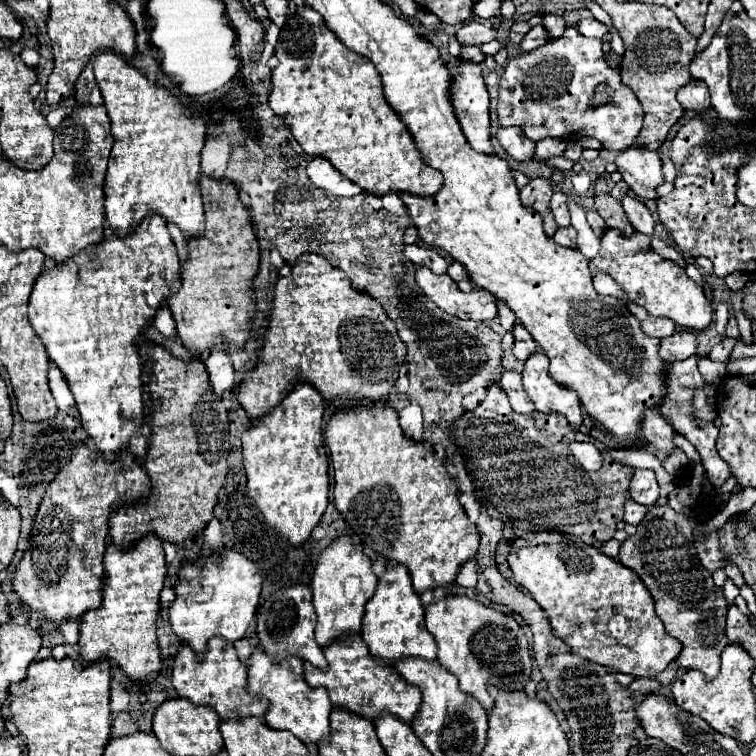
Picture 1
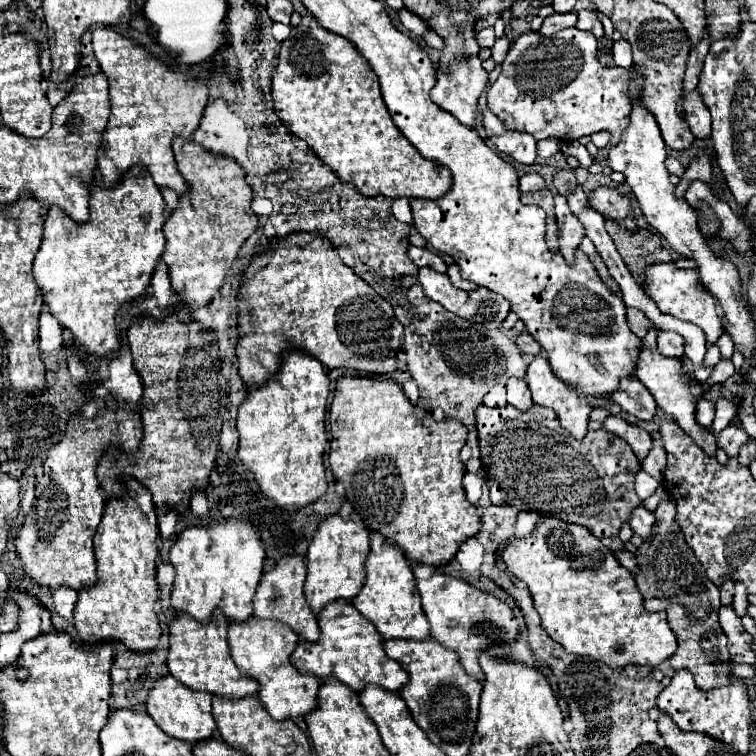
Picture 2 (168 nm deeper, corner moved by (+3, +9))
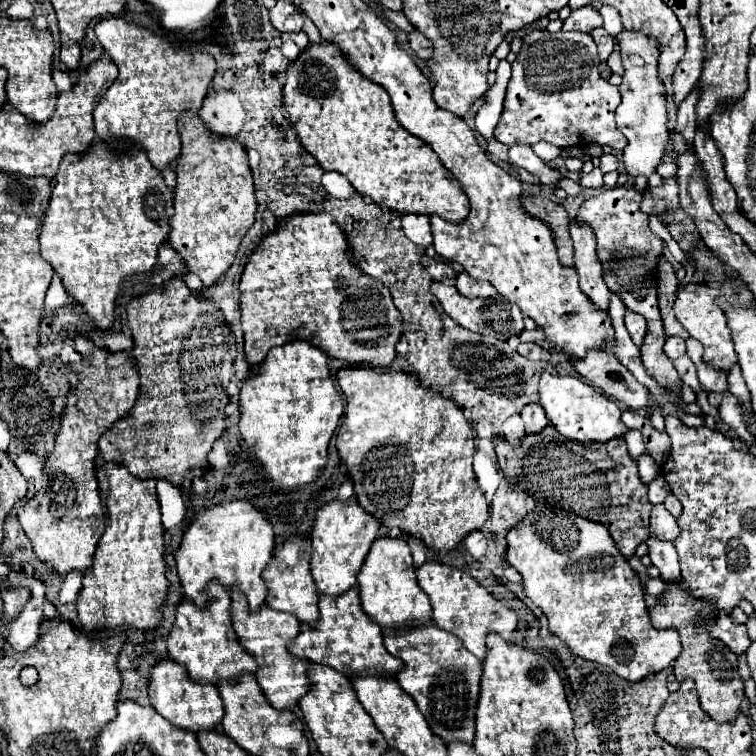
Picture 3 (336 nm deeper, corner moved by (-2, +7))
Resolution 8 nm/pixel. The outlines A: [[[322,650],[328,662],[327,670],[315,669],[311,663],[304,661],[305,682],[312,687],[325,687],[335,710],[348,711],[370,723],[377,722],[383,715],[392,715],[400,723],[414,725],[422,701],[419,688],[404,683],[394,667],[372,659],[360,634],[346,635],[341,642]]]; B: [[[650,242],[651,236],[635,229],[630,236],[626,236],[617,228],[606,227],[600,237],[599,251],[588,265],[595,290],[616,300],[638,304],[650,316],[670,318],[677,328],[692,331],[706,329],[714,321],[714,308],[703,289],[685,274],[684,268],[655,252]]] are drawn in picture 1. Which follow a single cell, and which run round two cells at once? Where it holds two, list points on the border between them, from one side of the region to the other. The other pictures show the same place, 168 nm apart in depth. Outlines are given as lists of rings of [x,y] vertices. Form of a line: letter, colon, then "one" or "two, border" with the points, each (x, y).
A: one
B: two, border (592, 275), (598, 272), (607, 274), (619, 287), (625, 300)

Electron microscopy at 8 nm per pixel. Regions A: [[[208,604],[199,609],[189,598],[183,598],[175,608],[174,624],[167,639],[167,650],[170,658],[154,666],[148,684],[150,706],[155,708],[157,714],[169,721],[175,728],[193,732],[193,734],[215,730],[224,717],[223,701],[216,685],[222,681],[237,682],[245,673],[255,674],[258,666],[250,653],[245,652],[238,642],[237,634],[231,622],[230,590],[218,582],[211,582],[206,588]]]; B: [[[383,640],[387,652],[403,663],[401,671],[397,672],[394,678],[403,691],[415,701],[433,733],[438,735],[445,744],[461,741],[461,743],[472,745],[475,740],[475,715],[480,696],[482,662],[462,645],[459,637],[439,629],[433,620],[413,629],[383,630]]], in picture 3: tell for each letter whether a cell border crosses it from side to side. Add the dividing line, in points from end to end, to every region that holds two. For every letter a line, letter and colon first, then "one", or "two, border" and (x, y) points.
A: two, border (170, 657), (196, 682), (215, 686)
B: one

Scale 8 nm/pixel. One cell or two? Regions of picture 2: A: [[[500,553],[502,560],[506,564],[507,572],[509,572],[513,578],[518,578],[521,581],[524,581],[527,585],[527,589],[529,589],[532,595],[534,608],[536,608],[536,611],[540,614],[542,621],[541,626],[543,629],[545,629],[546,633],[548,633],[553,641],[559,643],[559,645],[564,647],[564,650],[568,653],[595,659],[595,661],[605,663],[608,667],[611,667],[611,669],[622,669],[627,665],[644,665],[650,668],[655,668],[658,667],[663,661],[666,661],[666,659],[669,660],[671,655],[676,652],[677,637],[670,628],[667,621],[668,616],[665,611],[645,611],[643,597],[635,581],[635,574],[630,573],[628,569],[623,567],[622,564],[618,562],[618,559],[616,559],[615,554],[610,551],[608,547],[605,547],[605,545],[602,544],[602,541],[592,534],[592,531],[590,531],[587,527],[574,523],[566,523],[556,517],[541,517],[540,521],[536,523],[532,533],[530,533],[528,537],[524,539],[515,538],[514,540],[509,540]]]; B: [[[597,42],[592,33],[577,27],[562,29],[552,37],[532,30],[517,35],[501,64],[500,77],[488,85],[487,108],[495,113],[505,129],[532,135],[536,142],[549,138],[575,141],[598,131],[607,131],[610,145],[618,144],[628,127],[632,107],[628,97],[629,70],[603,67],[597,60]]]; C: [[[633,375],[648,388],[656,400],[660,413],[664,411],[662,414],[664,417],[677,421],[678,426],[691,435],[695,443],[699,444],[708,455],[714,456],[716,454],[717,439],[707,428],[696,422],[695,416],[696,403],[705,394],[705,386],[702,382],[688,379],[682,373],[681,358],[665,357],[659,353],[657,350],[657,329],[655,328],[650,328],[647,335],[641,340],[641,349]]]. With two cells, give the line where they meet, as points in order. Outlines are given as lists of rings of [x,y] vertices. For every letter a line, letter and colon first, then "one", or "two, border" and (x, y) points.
A: one
B: one
C: one

